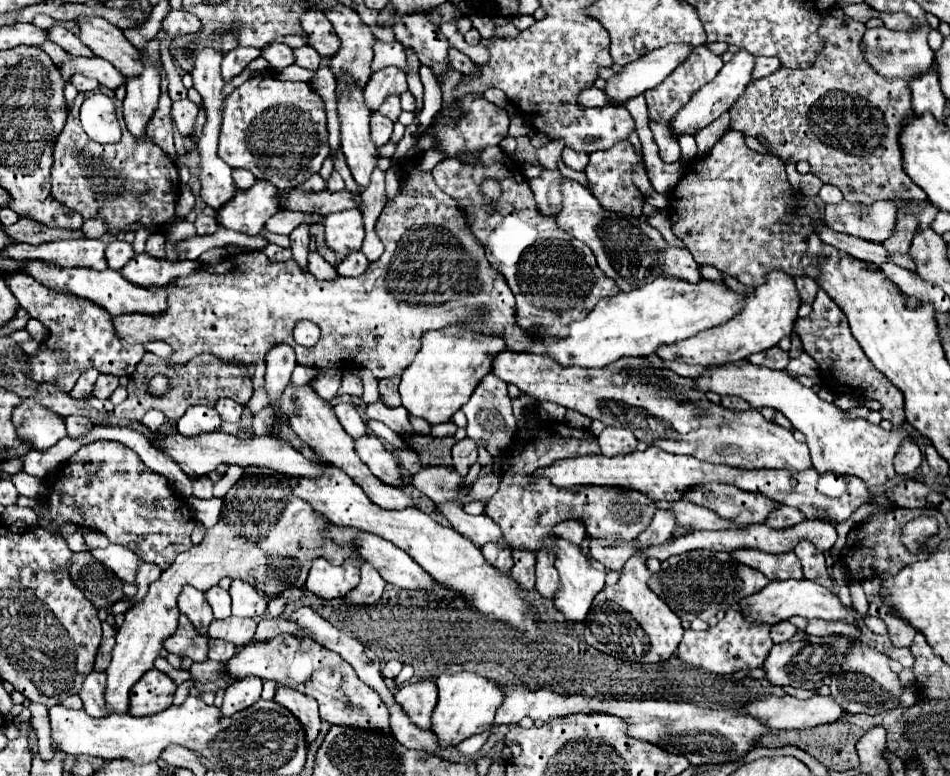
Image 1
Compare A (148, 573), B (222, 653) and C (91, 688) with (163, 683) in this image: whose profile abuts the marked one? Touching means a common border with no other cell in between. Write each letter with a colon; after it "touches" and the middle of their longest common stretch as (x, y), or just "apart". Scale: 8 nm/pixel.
A: apart
B: apart
C: apart

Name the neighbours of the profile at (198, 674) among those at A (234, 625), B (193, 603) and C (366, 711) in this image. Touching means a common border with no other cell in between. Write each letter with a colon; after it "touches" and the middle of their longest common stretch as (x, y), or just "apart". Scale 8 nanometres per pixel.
A: apart
B: apart
C: touches (226, 672)

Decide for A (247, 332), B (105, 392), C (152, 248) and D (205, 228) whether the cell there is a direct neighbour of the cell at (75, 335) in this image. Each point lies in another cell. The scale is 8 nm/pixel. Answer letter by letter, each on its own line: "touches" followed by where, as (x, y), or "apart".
A: touches (121, 338)
B: touches (110, 373)
C: apart
D: apart

